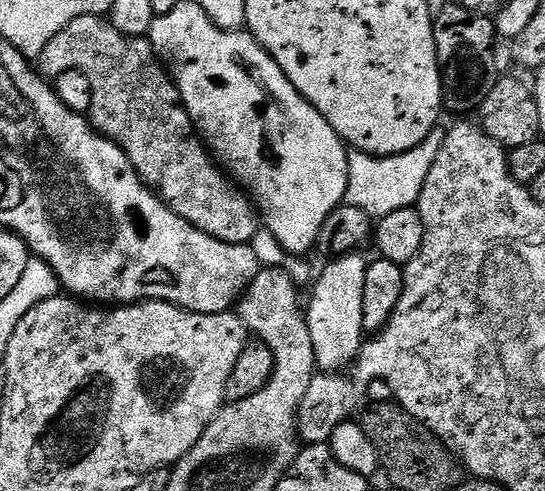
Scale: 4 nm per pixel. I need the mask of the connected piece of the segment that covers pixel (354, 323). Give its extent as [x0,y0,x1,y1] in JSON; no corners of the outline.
[306,253,368,373]

